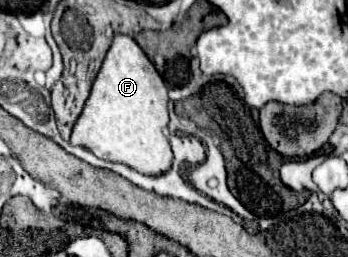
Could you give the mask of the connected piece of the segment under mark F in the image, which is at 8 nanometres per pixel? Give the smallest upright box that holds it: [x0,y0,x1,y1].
[71,34,173,176]

